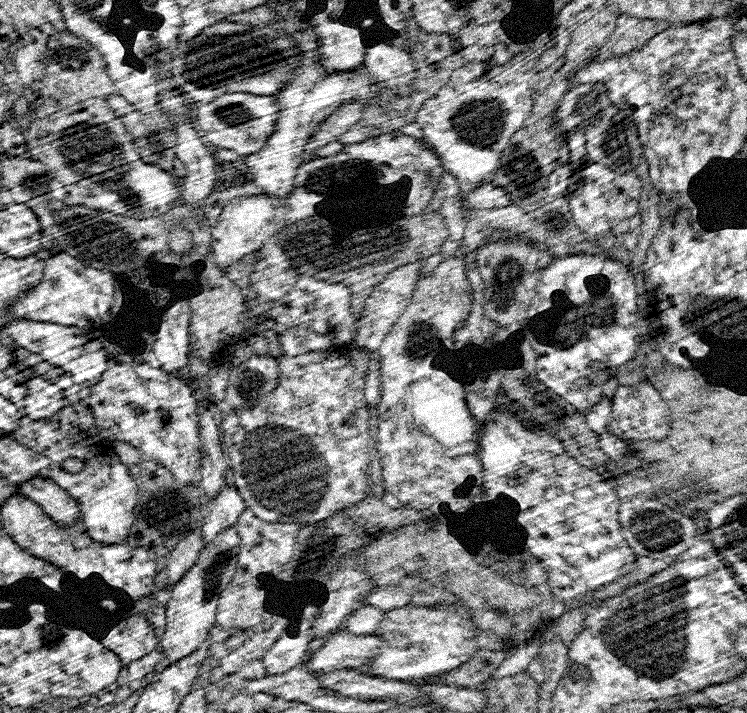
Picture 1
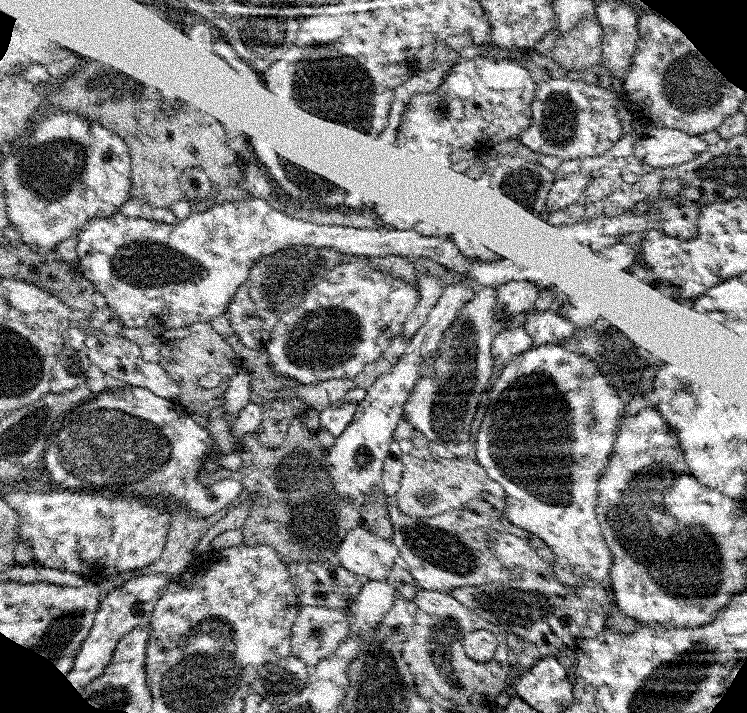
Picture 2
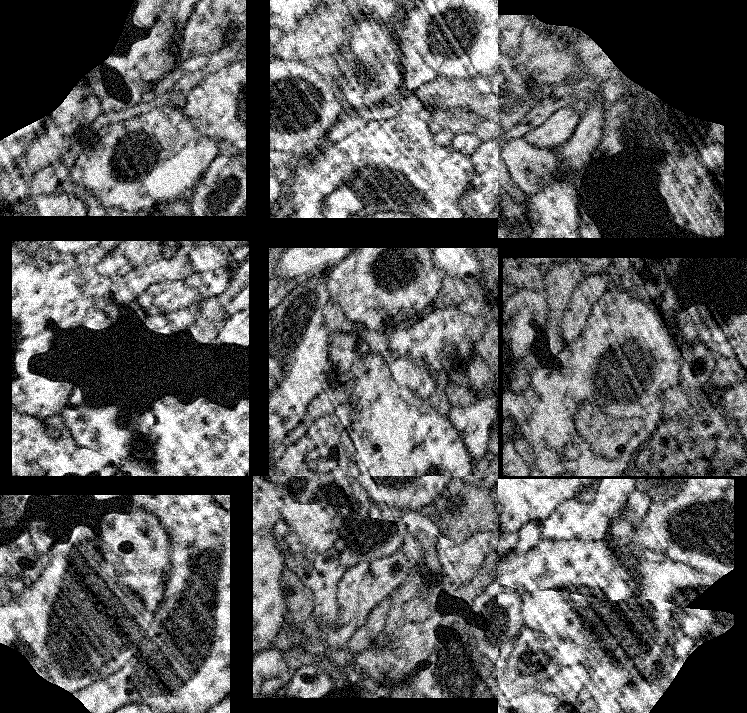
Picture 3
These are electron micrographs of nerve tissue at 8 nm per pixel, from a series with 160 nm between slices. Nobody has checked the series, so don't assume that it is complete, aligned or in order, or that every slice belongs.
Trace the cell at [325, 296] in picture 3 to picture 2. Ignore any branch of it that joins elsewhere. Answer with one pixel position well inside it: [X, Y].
[442, 405]

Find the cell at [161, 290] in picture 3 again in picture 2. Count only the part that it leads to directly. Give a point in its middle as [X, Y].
[514, 298]

